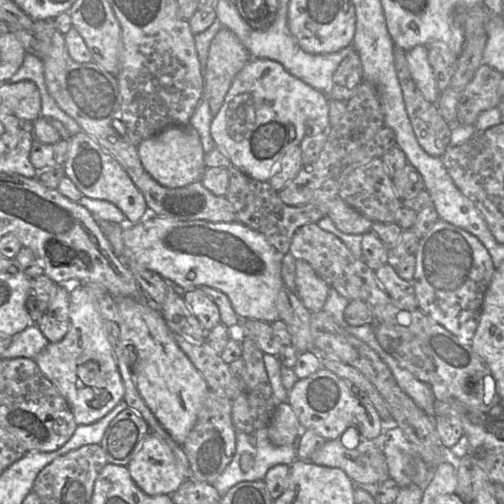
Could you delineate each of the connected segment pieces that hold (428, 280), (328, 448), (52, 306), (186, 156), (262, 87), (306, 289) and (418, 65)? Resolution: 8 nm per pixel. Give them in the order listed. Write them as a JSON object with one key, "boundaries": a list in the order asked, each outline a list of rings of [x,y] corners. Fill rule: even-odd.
{"boundaries":[[[[439,219],[421,237],[415,256],[413,285],[418,308],[461,341],[471,343],[485,292],[495,272],[488,250],[471,233]]],[[[340,438],[326,441],[309,461],[343,470],[356,487],[375,487],[390,478],[384,453],[376,441],[360,439],[356,448],[347,449]]],[[[59,285],[43,316],[34,322],[49,342],[61,341],[70,328],[70,293]]],[[[190,124],[166,128],[143,140],[137,150],[144,169],[155,181],[168,188],[179,188],[200,180],[206,168],[199,134]]],[[[251,58],[233,79],[221,108],[211,121],[210,134],[233,166],[253,179],[268,181],[288,147],[299,145],[306,135],[327,133],[328,106],[329,99],[324,93],[290,74],[279,62]]],[[[296,260],[296,294],[311,312],[320,311],[327,300],[330,286],[304,260]]],[[[418,45],[407,51],[406,60],[414,83],[425,100],[436,103],[440,91],[432,67],[428,61],[428,48]]]]}

